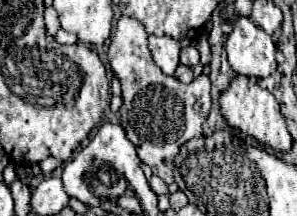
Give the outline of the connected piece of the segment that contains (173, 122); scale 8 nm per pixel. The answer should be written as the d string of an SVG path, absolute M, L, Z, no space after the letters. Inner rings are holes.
M122 16L116 24L112 42L108 46L108 60L114 76L122 84L122 106L120 124L126 130L128 140L136 146L138 158L152 168L166 184L174 182L174 158L178 156L182 144L192 138L202 136L202 124L210 112L210 78L206 74L196 76L190 84L178 78L166 76L146 46L146 30L134 20Z

